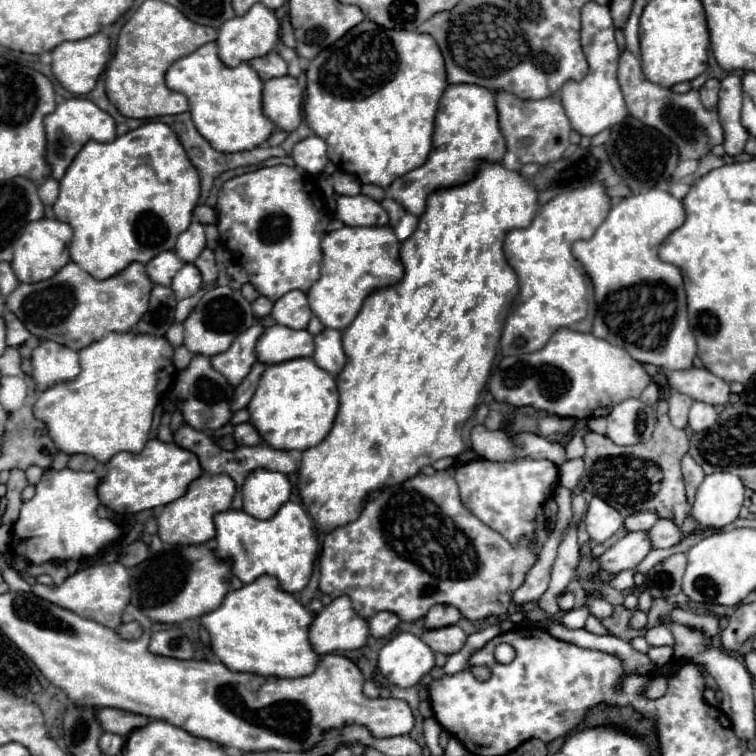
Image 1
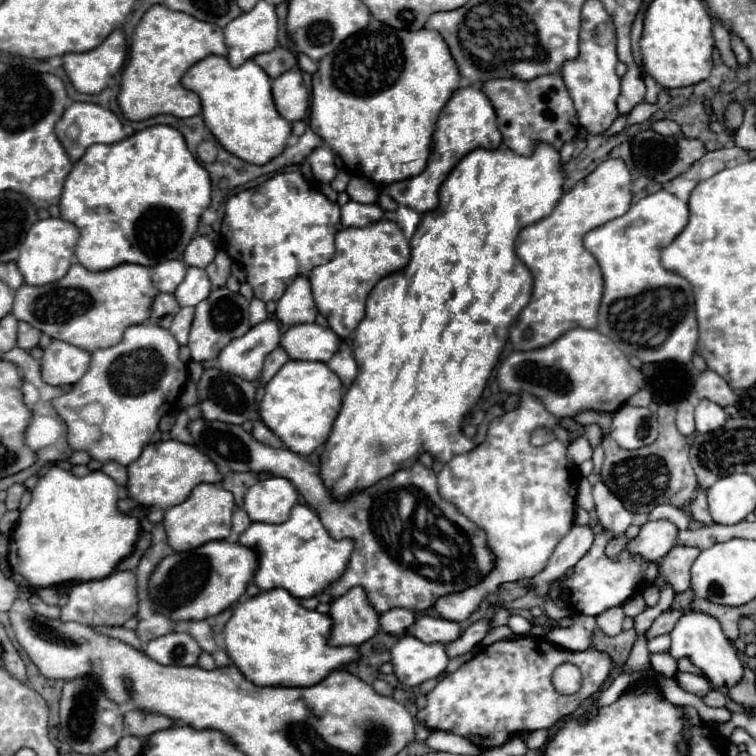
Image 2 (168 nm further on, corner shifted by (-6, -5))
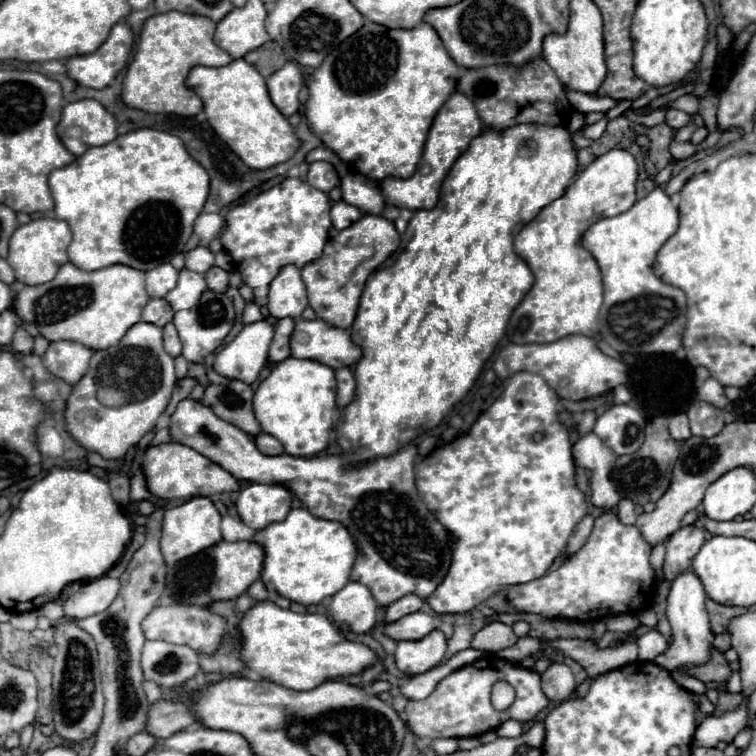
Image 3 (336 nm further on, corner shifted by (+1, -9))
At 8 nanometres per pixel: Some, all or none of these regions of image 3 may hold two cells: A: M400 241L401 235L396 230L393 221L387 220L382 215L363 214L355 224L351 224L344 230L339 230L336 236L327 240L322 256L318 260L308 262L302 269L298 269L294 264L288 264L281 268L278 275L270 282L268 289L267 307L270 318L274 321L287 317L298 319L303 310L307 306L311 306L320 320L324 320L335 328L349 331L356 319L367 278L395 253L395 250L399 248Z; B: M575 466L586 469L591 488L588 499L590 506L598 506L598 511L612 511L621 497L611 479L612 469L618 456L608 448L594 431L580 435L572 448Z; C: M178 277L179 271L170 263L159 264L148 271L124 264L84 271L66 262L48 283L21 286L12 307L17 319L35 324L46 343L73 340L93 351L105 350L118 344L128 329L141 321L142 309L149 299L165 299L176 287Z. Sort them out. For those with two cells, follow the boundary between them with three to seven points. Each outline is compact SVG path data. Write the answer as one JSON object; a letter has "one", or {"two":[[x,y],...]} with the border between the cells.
{"A":{"two":[[301,269],[300,276],[305,287],[307,303],[309,305]]},"B":"one","C":{"two":[[145,271],[144,287],[149,298]]}}

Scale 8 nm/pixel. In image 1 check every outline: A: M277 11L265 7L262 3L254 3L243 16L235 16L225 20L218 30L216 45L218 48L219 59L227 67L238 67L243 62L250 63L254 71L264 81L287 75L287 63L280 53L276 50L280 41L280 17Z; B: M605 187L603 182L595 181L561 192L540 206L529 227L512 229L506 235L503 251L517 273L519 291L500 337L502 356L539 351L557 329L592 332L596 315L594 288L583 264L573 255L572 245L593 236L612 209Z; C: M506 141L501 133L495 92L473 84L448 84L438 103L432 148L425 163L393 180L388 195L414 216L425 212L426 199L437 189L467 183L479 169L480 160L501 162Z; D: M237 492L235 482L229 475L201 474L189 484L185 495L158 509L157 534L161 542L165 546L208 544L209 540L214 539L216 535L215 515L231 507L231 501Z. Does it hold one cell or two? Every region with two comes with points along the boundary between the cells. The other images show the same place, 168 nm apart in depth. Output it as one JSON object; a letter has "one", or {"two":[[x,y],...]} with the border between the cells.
{"A":{"two":[[275,50],[270,50],[266,54],[247,61]]},"B":"one","C":"one","D":"one"}

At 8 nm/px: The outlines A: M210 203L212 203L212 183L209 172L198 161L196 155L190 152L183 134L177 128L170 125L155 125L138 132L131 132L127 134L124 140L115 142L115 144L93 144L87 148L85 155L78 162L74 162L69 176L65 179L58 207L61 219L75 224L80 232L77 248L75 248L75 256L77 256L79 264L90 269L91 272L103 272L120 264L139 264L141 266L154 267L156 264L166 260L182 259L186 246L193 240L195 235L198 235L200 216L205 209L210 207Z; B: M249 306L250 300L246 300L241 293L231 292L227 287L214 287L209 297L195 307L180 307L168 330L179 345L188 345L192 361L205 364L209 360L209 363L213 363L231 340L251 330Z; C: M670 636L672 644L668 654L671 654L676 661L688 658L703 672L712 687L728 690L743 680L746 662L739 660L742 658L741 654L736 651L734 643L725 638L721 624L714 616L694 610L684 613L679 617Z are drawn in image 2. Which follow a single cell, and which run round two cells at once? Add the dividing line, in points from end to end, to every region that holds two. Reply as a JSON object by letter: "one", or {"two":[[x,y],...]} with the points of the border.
{"A":"one","B":{"two":[[195,307],[187,337],[188,344]]},"C":"one"}

